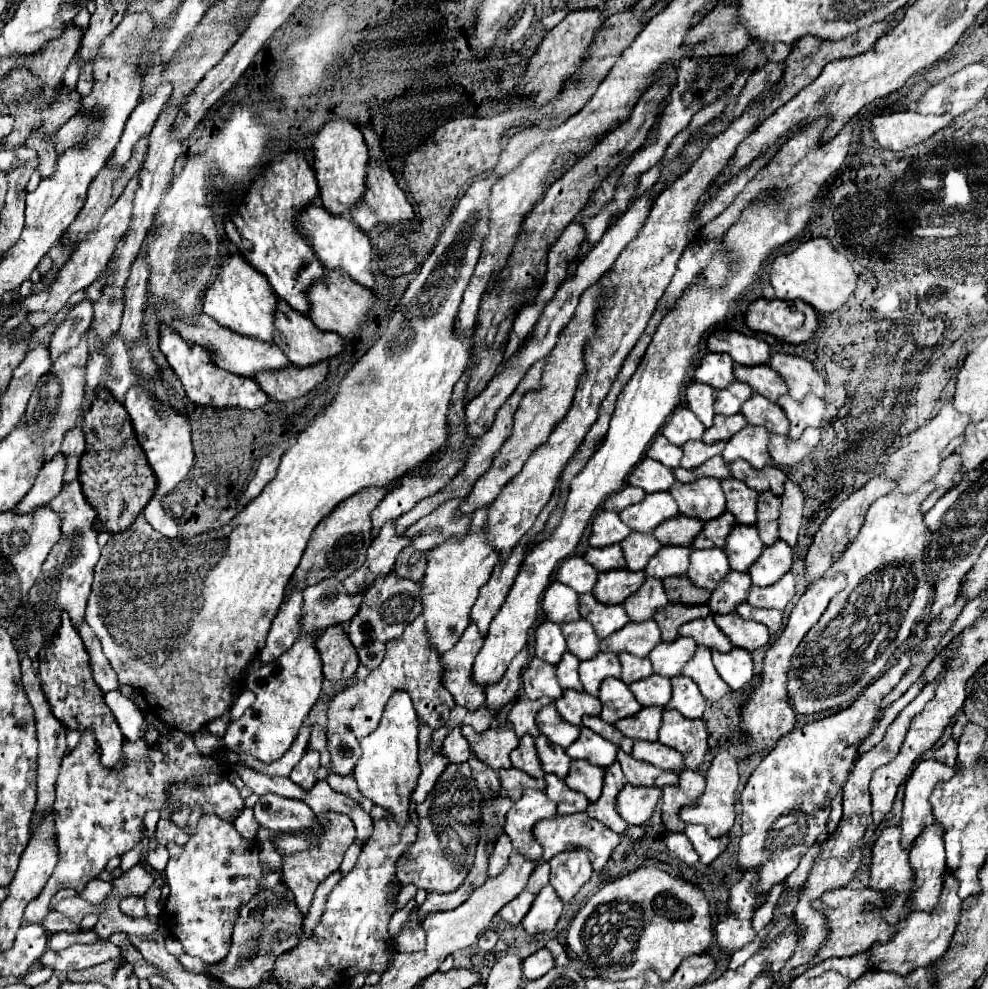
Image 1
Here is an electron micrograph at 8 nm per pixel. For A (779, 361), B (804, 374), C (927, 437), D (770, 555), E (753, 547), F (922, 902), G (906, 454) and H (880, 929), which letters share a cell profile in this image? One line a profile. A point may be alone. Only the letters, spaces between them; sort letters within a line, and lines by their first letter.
A B
C G
D
E
F
H

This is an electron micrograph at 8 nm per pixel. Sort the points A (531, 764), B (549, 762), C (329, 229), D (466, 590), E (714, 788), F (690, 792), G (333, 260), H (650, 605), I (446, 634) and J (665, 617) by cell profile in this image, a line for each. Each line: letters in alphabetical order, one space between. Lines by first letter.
A
B
C G
D I
E
F
H
J

